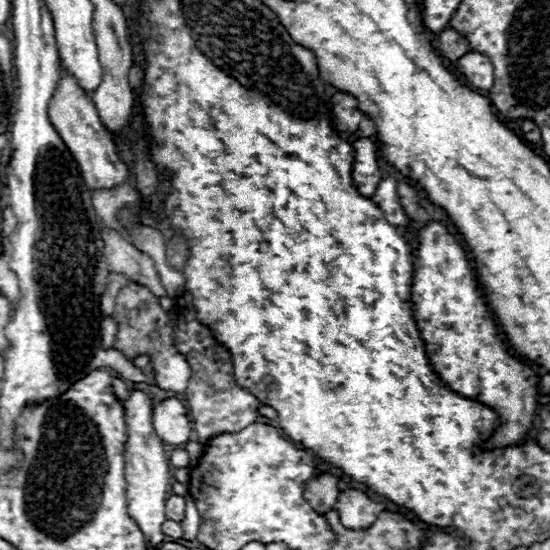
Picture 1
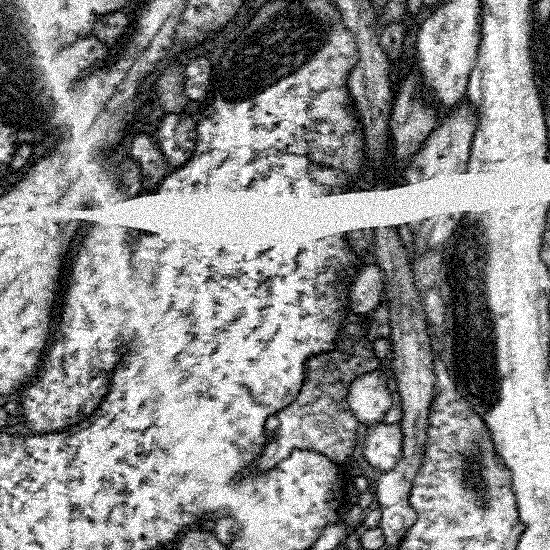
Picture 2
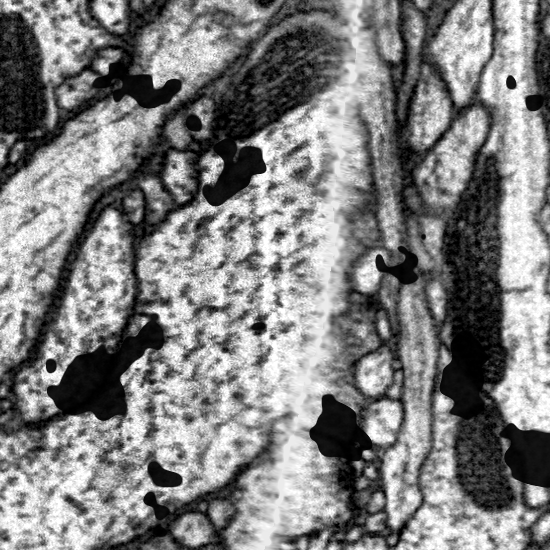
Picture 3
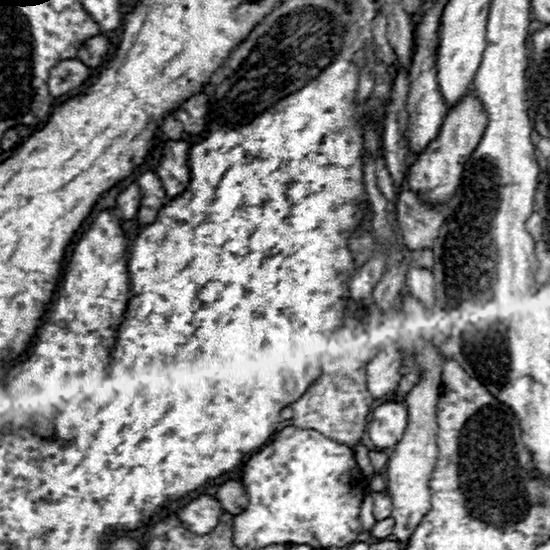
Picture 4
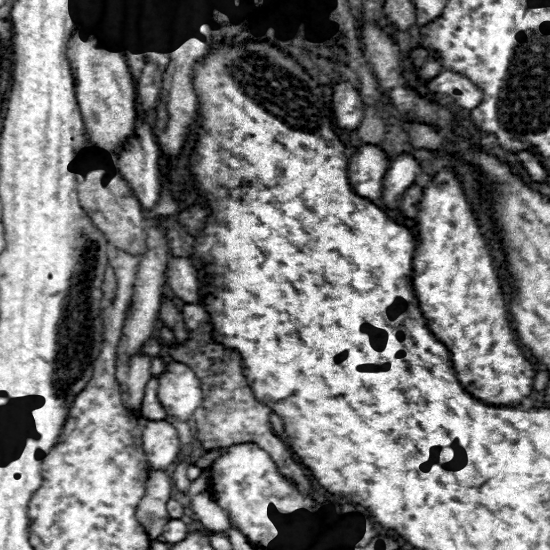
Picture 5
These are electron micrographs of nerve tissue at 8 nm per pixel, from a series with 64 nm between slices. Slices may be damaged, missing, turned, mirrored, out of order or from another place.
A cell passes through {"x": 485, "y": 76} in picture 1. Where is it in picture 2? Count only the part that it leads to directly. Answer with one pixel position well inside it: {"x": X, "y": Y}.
{"x": 73, "y": 60}

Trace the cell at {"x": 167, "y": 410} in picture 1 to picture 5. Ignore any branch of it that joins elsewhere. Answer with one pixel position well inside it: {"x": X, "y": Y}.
{"x": 160, "y": 443}

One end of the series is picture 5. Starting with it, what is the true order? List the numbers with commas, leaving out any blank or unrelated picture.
5, 2, 3, 4, 1

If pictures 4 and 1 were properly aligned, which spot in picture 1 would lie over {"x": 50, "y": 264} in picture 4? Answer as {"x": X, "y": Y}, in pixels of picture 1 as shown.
{"x": 491, "y": 263}

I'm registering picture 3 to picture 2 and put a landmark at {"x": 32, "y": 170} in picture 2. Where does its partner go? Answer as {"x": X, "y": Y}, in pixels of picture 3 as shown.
{"x": 27, "y": 175}

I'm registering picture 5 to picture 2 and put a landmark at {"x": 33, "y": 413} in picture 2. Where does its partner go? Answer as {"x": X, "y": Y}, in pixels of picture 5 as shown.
{"x": 521, "y": 388}

